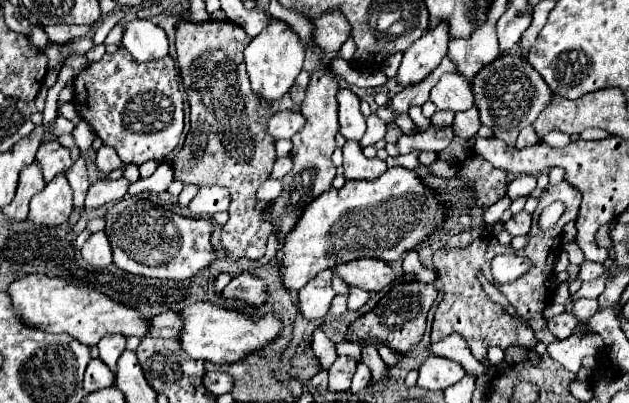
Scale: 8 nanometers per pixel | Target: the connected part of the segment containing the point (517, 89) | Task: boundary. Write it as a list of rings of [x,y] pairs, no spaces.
[[[501,55],[493,61],[493,65],[481,69],[481,75],[473,79],[473,91],[481,121],[489,125],[495,137],[507,145],[515,145],[519,131],[537,119],[537,113],[541,113],[545,101],[551,97],[551,89],[543,77],[527,61],[521,61],[519,55]]]

